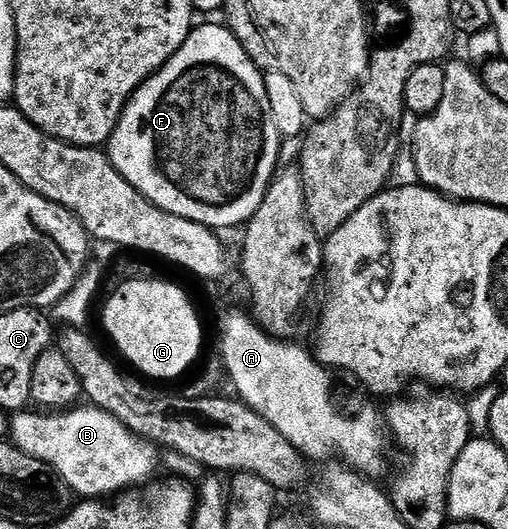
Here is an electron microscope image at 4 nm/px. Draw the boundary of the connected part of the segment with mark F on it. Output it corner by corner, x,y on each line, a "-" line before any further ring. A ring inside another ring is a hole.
210,23
207,27
195,26
191,30
182,48
160,70
154,72
149,79
145,79
142,86
130,96
130,102
122,110
122,115
118,119
116,129
108,144
108,154
112,165
123,175
124,181
131,183
144,198
176,217
196,221
211,229
238,226
241,228
249,223
256,209
260,209
260,201
264,201
264,193
270,188
270,180
274,178
275,170
280,163
278,160
280,136
278,130
270,123
268,93
263,72
250,60
248,53
242,48
240,41
229,26
221,26
217,27
216,24

